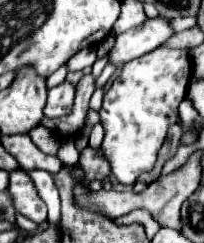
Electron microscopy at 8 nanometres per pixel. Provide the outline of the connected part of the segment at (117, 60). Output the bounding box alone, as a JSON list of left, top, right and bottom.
[108,17,174,67]

